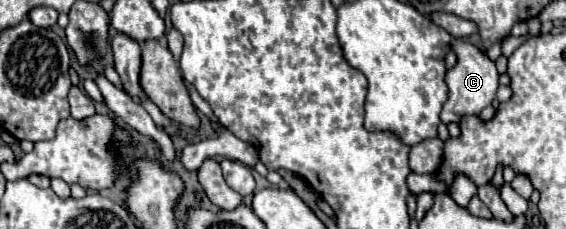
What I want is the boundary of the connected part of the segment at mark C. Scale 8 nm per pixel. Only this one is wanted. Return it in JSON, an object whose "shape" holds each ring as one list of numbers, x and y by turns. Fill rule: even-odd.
{"shape":[[456,38,452,42,452,50,456,52,456,66,446,72,446,86,448,86,448,100,442,106,440,120,444,124,448,122,460,122,464,114,480,114,496,96,498,88,498,72,494,62,470,40,466,38]]}

